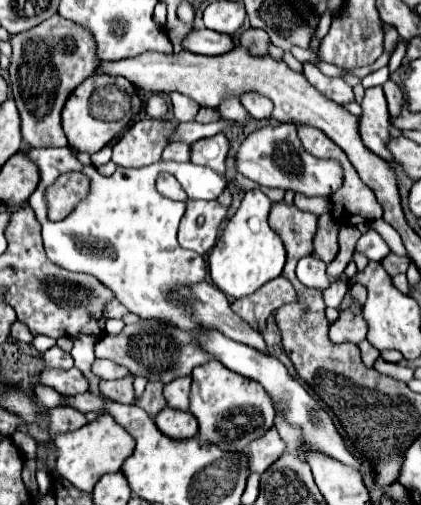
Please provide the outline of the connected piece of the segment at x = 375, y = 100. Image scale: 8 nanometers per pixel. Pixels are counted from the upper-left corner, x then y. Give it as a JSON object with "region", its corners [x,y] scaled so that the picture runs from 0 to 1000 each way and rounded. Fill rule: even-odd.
{"region":[[[910,172],[867,176],[867,192],[857,200],[857,232],[853,232],[853,267],[862,287],[900,307],[914,319],[933,319],[933,307],[914,295],[914,279],[924,279],[924,224],[919,200],[910,188]]]}

